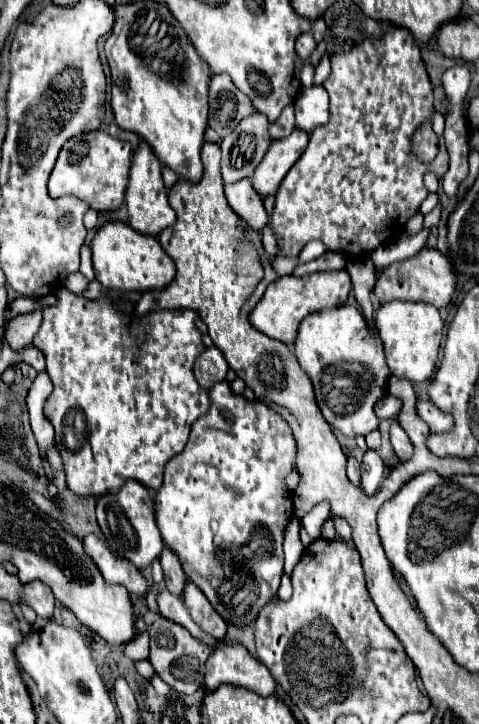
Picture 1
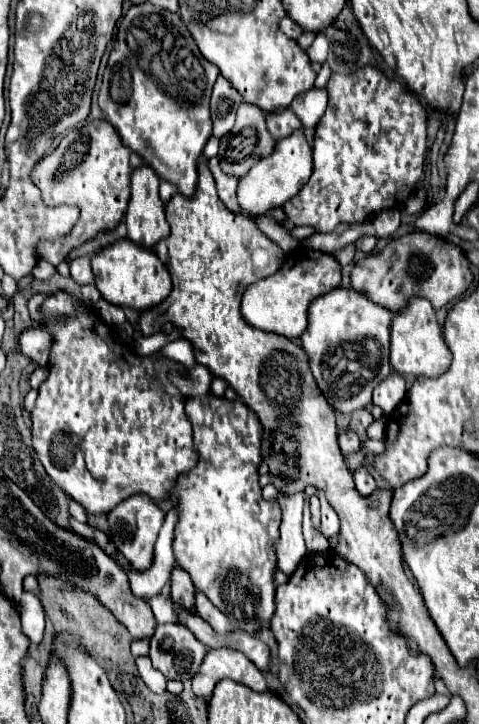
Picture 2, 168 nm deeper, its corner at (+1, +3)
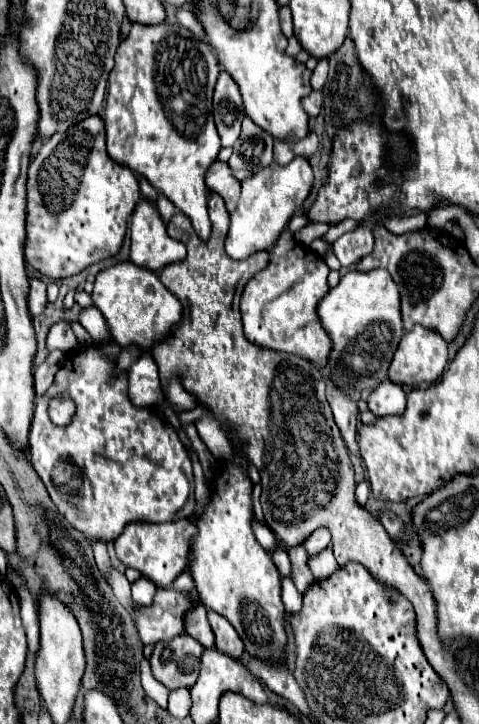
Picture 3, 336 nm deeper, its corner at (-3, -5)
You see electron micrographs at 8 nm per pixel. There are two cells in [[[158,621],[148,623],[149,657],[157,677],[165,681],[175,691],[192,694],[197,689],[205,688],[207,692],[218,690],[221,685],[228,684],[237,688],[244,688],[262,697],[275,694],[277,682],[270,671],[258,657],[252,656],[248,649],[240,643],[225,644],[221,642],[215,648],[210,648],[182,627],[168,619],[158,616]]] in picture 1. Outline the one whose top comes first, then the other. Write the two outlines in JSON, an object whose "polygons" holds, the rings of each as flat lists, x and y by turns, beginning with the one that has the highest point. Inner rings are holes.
{"polygons":[[[158,616,158,621,148,623,147,634,149,635,149,657,157,677,165,681,171,689,175,691,192,694,197,689,203,688,205,665,208,656,212,653,213,648,197,641,190,633,182,627,168,619]],[[221,642,217,644,206,660,203,684,205,690,213,692,224,684,253,691,253,693,258,693,262,697,275,694,277,686,277,682,275,682,267,667,259,661,258,657,252,656,248,649,238,642,229,644]]]}

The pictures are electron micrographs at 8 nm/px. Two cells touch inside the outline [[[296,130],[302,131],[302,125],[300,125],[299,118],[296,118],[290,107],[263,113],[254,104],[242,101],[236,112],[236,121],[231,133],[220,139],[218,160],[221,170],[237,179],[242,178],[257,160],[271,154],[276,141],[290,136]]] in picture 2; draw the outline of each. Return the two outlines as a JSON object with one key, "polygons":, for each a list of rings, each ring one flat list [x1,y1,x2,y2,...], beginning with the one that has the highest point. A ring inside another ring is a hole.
{"polygons":[[[242,101,236,112,236,121,233,125,231,133,226,134,220,139,218,160,220,168,226,174,235,176,240,179,247,171,254,166,257,160,271,154,272,148,275,147,276,140,271,136,266,126,266,113,263,113,259,107,254,104,248,104]],[[290,107,278,108,266,113,266,126,274,140,279,141,286,138,296,130,302,131,299,118,296,118]]]}

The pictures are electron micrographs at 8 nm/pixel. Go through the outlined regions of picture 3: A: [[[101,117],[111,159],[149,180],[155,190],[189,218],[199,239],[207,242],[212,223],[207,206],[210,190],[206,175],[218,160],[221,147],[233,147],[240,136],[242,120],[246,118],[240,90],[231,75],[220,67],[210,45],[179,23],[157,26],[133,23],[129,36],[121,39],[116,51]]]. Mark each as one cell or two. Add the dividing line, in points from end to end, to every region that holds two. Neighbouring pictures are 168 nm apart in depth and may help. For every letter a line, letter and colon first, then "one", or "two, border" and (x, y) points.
A: two, border (221, 68), (215, 79), (211, 95), (211, 117), (222, 146)

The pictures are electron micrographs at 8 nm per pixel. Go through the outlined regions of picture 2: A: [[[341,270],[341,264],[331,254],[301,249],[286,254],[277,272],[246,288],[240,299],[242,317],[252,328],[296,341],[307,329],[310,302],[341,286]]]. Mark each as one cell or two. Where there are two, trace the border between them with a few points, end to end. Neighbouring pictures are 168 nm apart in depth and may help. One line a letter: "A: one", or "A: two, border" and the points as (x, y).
A: one

